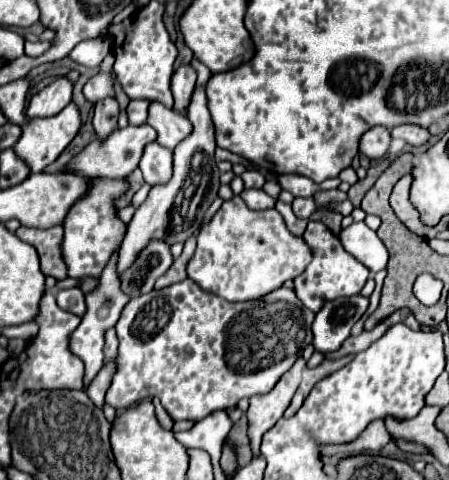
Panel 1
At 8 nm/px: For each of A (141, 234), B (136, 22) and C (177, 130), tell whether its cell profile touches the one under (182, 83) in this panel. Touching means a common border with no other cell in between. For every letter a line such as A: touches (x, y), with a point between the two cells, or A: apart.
A: touches (190, 101)
B: touches (170, 89)
C: touches (179, 112)

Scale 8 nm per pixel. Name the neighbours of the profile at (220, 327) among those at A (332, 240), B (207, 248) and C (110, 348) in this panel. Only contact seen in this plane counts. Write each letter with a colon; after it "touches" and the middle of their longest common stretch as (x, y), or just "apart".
A: touches (302, 302)
B: touches (225, 298)
C: touches (118, 343)

